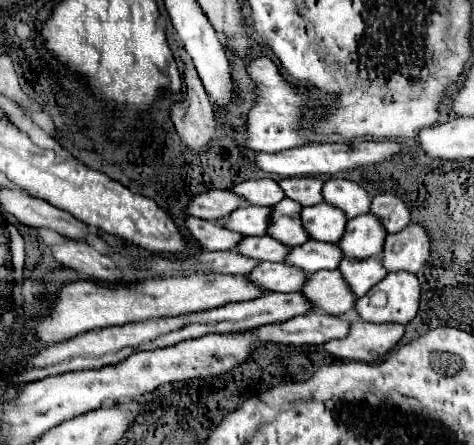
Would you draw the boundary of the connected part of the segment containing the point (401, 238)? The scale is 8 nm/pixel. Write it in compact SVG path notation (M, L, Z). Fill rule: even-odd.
M409 224L403 232L387 234L383 244L381 264L387 272L417 272L431 254L427 230L419 224Z

